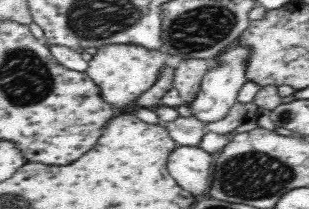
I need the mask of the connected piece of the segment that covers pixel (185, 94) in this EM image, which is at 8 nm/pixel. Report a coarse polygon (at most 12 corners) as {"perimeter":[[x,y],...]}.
{"perimeter":[[185,59],[173,69],[173,87],[190,104],[208,61]]}

